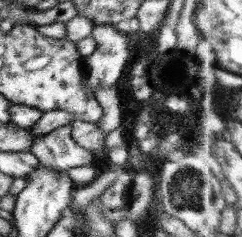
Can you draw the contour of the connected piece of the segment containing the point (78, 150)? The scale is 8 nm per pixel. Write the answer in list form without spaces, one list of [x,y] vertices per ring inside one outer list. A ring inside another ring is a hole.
[[[70,123],[36,140],[29,151],[36,156],[40,165],[54,170],[96,164],[94,154],[72,139]]]

